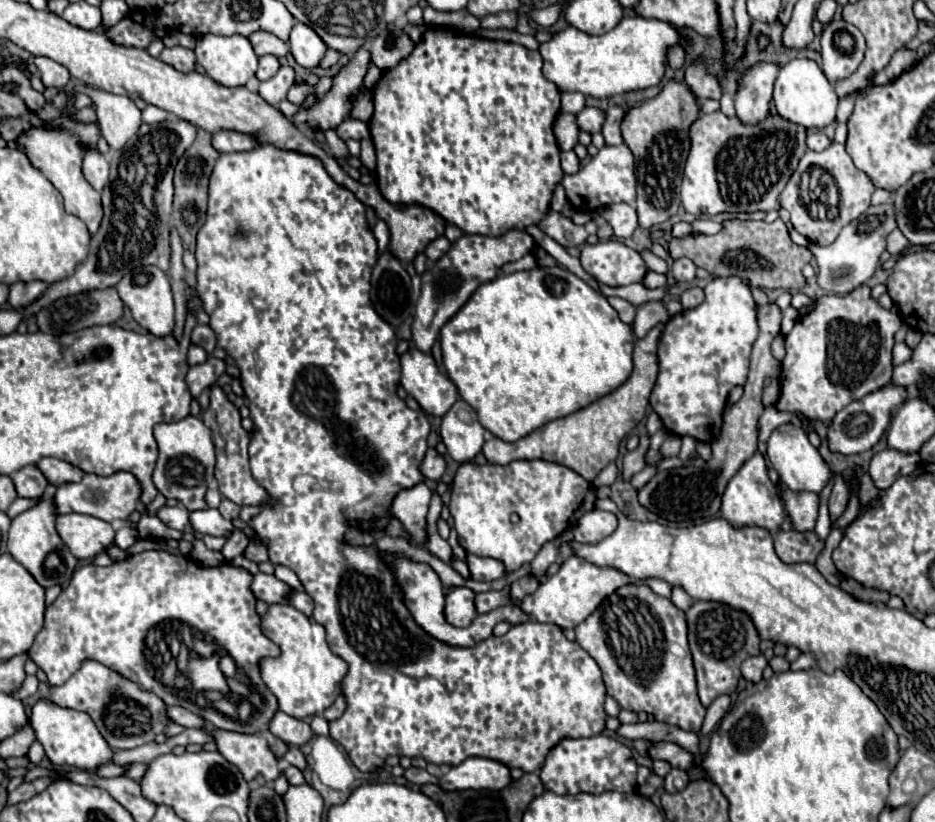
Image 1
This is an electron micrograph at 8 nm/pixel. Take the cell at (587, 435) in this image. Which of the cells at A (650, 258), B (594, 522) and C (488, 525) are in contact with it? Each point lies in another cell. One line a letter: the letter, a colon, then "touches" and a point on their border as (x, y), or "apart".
A: apart
B: apart
C: touches (545, 461)

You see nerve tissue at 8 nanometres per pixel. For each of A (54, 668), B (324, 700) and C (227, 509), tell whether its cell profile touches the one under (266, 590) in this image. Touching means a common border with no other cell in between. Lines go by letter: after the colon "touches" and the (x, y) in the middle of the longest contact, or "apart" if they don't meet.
A: touches (251, 589)
B: touches (277, 603)
C: apart

